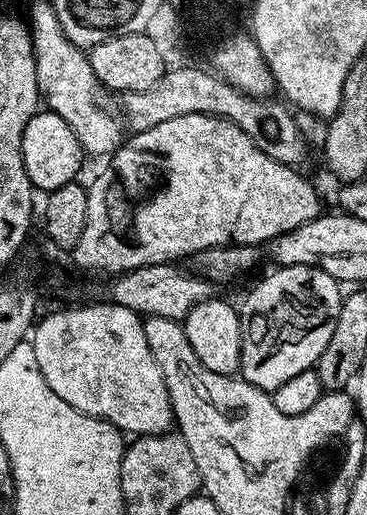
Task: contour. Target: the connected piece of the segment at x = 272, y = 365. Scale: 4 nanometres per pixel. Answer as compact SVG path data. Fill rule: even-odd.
M282 265L274 268L274 273L269 273L249 294L245 297L245 302L239 305L241 314L241 367L240 376L248 385L254 385L266 391L272 391L283 387L283 383L287 383L287 379L295 379L295 375L299 375L299 371L307 371L314 368L319 359L319 355L323 355L323 347L327 347L327 342L331 339L331 334L335 332L335 319L339 319L339 307L343 300L342 286L331 275L327 275L327 271L319 271L315 267L307 267L306 265Z

